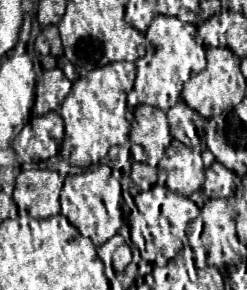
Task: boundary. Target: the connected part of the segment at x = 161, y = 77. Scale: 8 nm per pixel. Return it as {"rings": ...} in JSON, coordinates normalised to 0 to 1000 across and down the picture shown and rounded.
{"rings":[[[632,55],[591,110],[591,138],[623,166],[623,179],[551,207],[543,310],[567,359],[599,359],[672,386],[721,352],[745,283],[777,255],[802,255],[834,234],[834,179],[826,155],[794,145],[794,97],[729,76],[704,55]]]}

